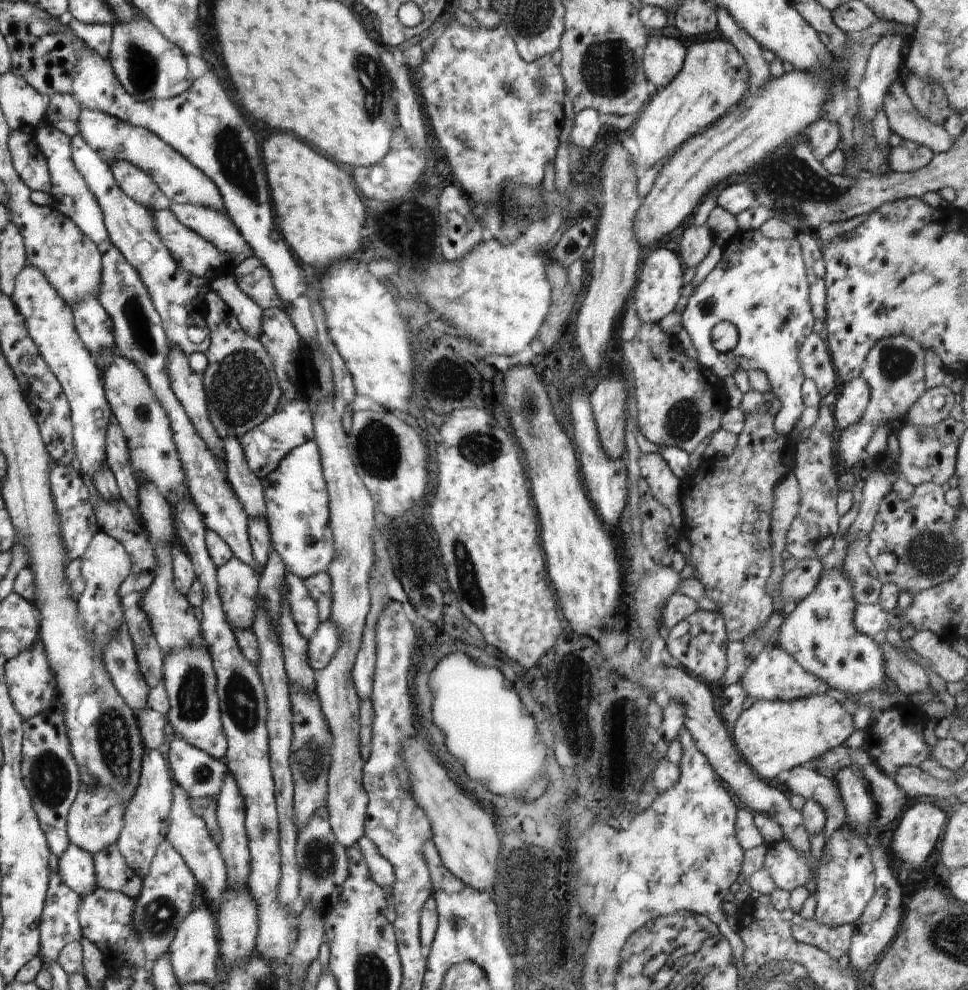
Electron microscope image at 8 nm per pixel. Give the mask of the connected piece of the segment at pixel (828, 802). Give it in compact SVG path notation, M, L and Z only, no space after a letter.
M804 764L790 771L785 784L792 794L815 800L822 807L825 814L824 838L828 844L832 833L846 825L845 806L834 780Z

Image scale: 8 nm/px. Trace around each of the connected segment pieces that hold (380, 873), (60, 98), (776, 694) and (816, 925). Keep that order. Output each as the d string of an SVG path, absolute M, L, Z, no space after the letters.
M366 835L358 840L357 845L366 859L370 876L388 896L394 884L394 867L379 853L378 847Z
M54 93L46 98L49 106L44 119L47 119L47 123L66 133L71 139L78 135L81 106L74 96L70 93Z
M766 645L758 648L752 656L750 666L747 666L739 683L754 703L761 700L792 702L796 699L831 693L826 682L806 672L792 658L791 654L788 654L778 645Z
M796 913L791 919L792 936L800 942L817 946L827 952L839 966L850 966L848 951L854 932L852 925L831 927L821 925L816 919L804 919Z

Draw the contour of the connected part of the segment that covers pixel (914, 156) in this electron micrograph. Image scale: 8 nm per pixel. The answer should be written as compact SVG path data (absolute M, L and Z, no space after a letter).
M903 140L898 146L891 147L888 163L892 171L909 173L926 166L935 155L930 147L919 145L914 141Z

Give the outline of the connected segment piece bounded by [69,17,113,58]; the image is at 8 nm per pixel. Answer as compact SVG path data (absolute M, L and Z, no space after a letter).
M72 17L69 28L86 47L107 58L109 50L112 48L113 25L86 24Z

